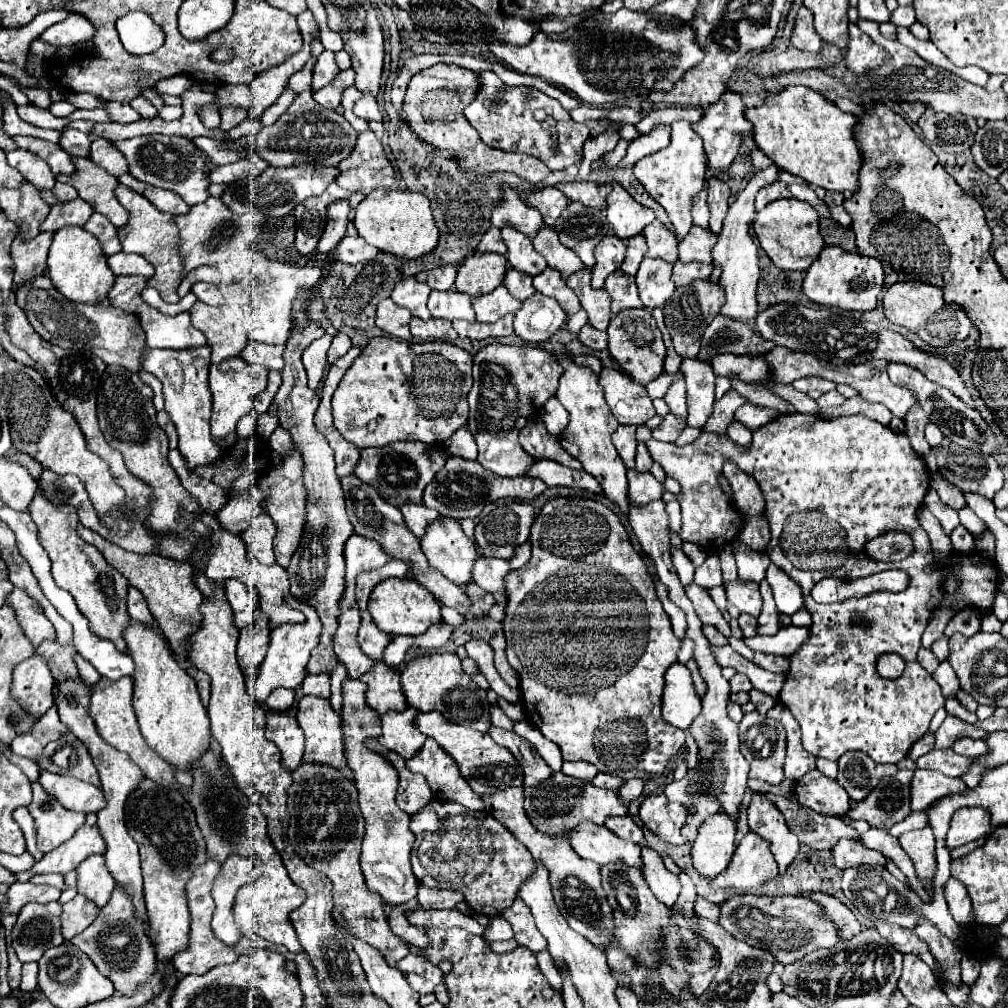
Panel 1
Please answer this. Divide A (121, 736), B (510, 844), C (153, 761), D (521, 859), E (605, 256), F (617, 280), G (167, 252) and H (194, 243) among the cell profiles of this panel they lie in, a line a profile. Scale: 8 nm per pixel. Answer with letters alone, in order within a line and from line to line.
A C
B D
E
F
G
H

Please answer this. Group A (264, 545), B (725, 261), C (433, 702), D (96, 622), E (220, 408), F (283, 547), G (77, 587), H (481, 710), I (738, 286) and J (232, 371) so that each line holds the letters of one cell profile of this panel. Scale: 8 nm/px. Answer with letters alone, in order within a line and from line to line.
A
B I
C H
D G
E J
F

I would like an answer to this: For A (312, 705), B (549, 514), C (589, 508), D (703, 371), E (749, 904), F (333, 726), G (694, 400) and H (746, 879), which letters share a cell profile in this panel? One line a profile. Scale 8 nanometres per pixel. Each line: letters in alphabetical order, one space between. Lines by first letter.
A F
B C
D G
E
H

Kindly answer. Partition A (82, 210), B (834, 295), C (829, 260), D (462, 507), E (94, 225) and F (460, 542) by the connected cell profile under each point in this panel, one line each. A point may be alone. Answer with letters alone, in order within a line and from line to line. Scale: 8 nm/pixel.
A
B C
D
E
F

